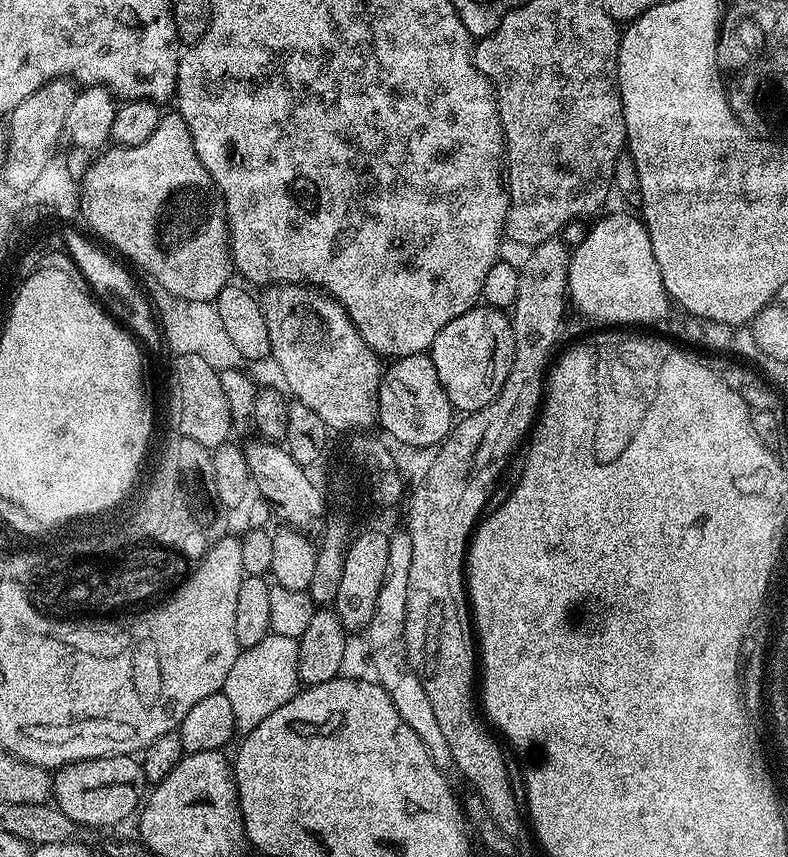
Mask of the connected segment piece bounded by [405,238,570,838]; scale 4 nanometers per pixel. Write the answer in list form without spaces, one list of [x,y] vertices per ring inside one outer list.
[[[553,238],[535,245],[529,252],[532,253],[528,261],[520,268],[518,298],[510,309],[514,330],[514,362],[510,374],[494,402],[455,421],[448,439],[439,445],[437,456],[425,470],[412,496],[406,524],[413,543],[405,620],[409,662],[430,698],[455,760],[455,771],[460,771],[476,787],[473,788],[475,795],[486,802],[496,825],[513,838],[519,837],[522,807],[515,802],[507,777],[510,764],[504,761],[501,741],[480,725],[476,717],[478,704],[472,701],[472,687],[478,684],[478,644],[474,639],[474,621],[466,591],[466,549],[482,516],[476,504],[487,505],[489,500],[484,492],[464,492],[464,488],[468,488],[472,476],[480,476],[480,472],[468,472],[468,464],[476,460],[476,452],[484,452],[484,436],[492,432],[488,444],[496,444],[496,432],[500,432],[508,420],[520,424],[520,420],[516,420],[520,412],[535,417],[546,391],[546,377],[554,356],[552,347],[560,336],[564,304],[566,308],[568,300],[570,249],[563,239]]]

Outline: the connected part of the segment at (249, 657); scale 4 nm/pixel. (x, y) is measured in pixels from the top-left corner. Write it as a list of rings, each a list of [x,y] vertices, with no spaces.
[[[270,632],[256,646],[245,648],[236,656],[222,690],[233,707],[235,724],[241,733],[254,729],[262,719],[269,717],[299,692],[298,648],[297,639]]]

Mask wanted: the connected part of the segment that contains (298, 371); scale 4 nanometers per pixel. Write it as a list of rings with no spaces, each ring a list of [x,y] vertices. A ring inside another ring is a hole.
[[[281,284],[267,289],[262,296],[266,330],[270,333],[270,356],[280,367],[284,380],[288,383],[287,391],[302,406],[310,406],[330,430],[336,428],[358,428],[377,419],[380,403],[380,378],[382,360],[376,351],[358,334],[354,322],[344,313],[344,307],[323,291],[301,284]]]

